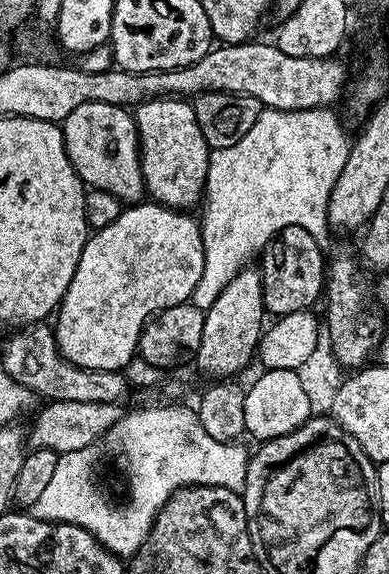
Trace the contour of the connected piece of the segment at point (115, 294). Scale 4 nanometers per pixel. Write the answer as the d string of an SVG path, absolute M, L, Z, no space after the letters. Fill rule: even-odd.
M138 201L123 209L120 217L116 217L116 221L112 221L112 225L104 225L104 229L94 231L87 238L84 249L80 253L80 261L76 265L76 273L72 273L72 285L68 285L62 302L56 308L58 324L53 324L52 327L58 342L58 348L67 361L75 363L77 367L83 367L84 369L108 369L109 371L126 369L126 366L130 363L130 358L135 358L138 355L138 336L141 335L142 328L158 312L185 303L193 296L196 285L204 273L204 241L202 240L202 229L199 220L195 216L193 219L190 215L193 214L187 213L182 209L163 207L162 204L153 201Z

